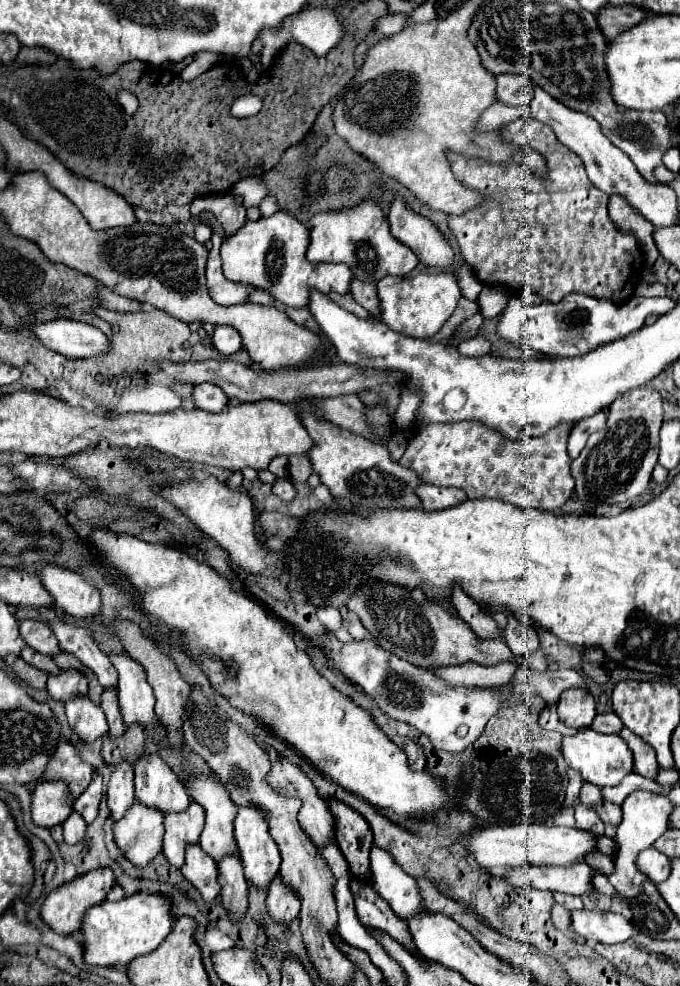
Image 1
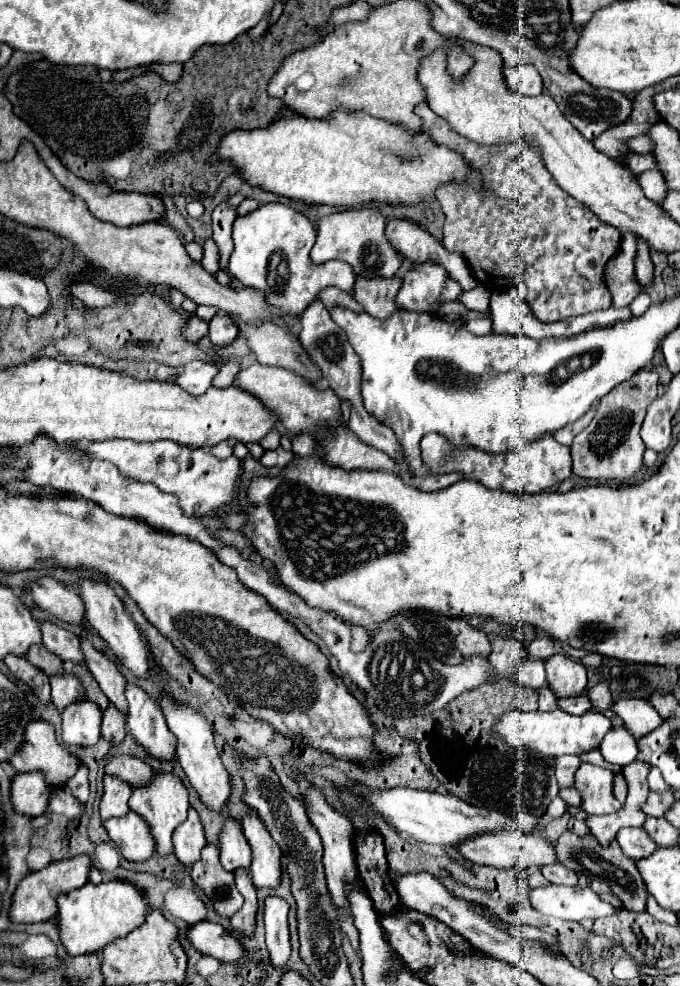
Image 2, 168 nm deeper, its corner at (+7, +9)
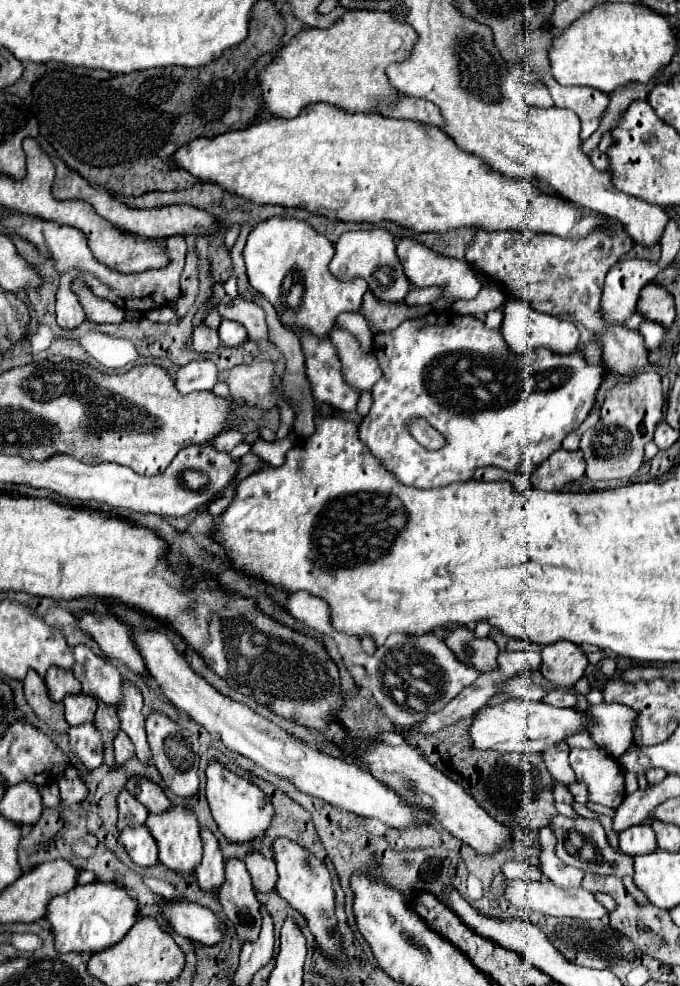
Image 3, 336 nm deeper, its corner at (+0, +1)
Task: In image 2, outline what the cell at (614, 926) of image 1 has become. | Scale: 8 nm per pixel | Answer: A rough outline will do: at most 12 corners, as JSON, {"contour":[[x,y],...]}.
{"contour":[[550,884],[530,888],[546,916],[576,922],[612,916],[596,892]]}

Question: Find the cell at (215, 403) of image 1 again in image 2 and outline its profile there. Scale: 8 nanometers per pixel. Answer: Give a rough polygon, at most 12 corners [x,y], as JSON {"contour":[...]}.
{"contour":[[192,360],[176,384],[198,396],[212,386],[216,364]]}

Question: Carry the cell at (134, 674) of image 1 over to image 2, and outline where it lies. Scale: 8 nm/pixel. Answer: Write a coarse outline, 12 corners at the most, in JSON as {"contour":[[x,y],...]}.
{"contour":[[134,684],[126,726],[156,760],[174,760],[176,740],[160,704]]}

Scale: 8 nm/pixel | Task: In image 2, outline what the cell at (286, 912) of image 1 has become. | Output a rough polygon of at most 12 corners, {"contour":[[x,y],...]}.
{"contour":[[266,898],[266,946],[272,966],[290,958],[288,904]]}

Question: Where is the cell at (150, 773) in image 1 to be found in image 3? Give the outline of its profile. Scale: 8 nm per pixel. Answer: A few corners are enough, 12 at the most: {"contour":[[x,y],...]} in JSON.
{"contour":[[171,806],[149,812],[145,826],[159,860],[193,872],[201,860],[197,816]]}

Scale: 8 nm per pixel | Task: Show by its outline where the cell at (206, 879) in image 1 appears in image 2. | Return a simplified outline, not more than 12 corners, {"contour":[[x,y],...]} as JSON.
{"contour":[[208,844],[192,866],[192,878],[222,918],[232,918],[242,900],[232,872]]}

